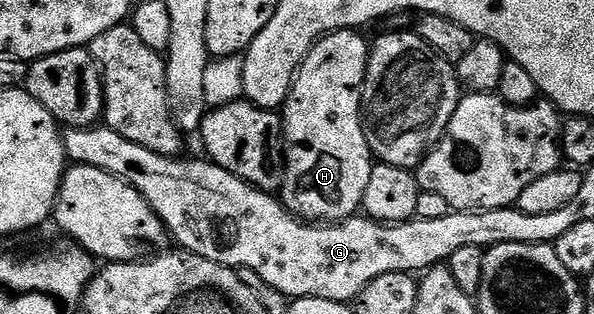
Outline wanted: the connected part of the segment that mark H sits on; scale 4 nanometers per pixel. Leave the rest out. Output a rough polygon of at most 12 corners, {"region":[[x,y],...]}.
{"region":[[314,42],[283,107],[279,201],[332,224],[361,210],[370,43]]}

